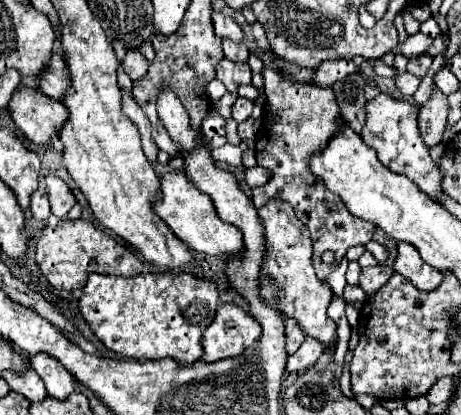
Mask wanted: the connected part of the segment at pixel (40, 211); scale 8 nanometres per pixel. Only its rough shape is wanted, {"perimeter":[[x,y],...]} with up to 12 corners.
{"perimeter":[[45,182],[33,192],[31,210],[37,220],[51,216]]}

